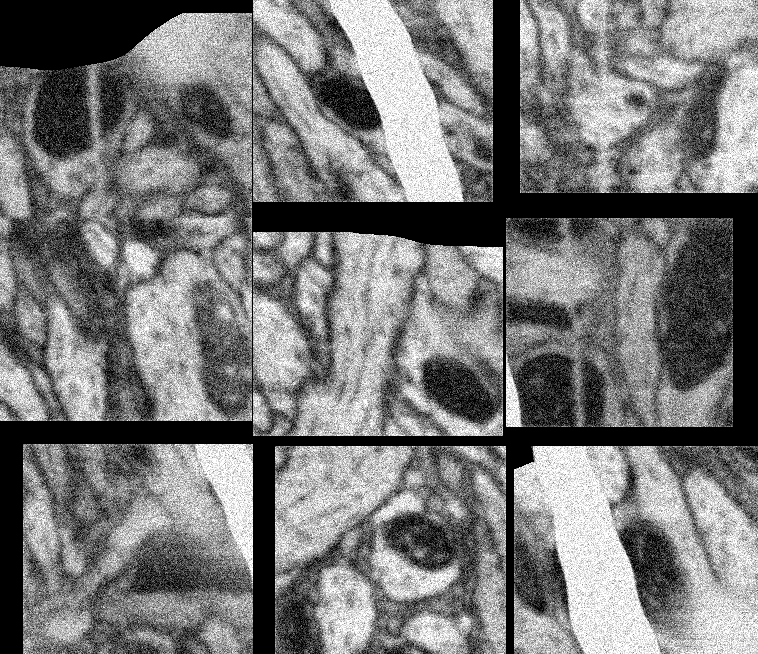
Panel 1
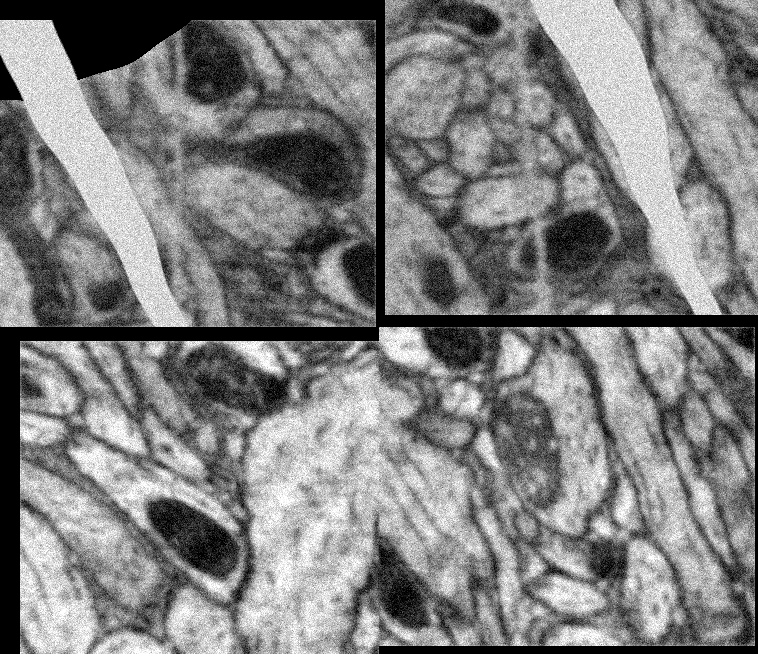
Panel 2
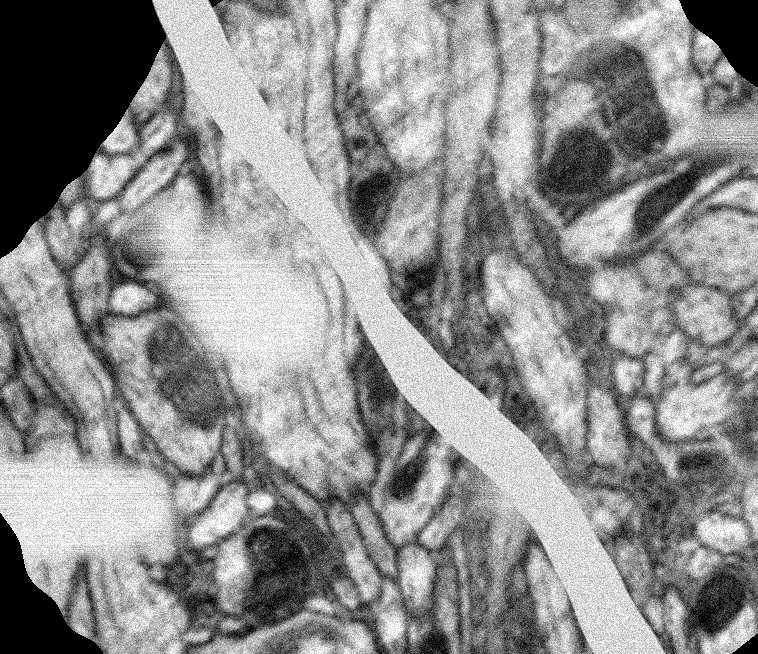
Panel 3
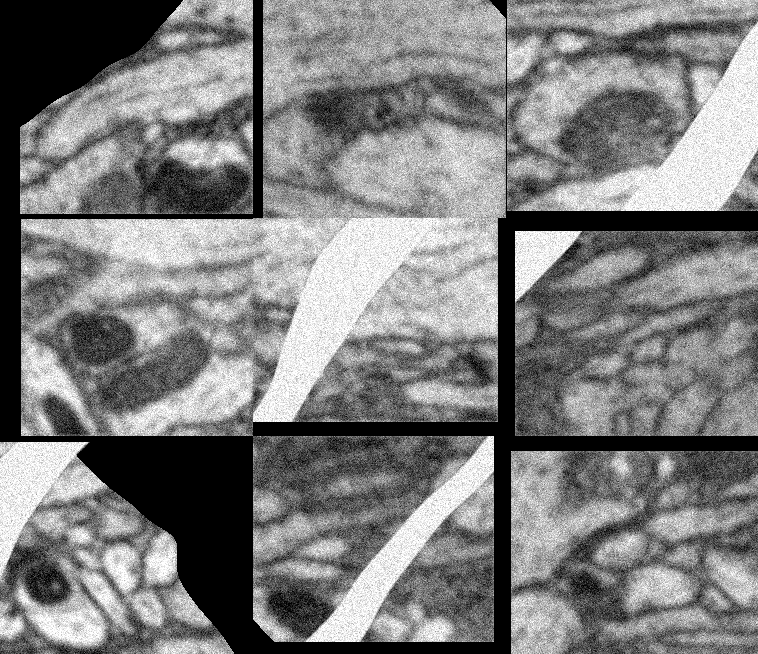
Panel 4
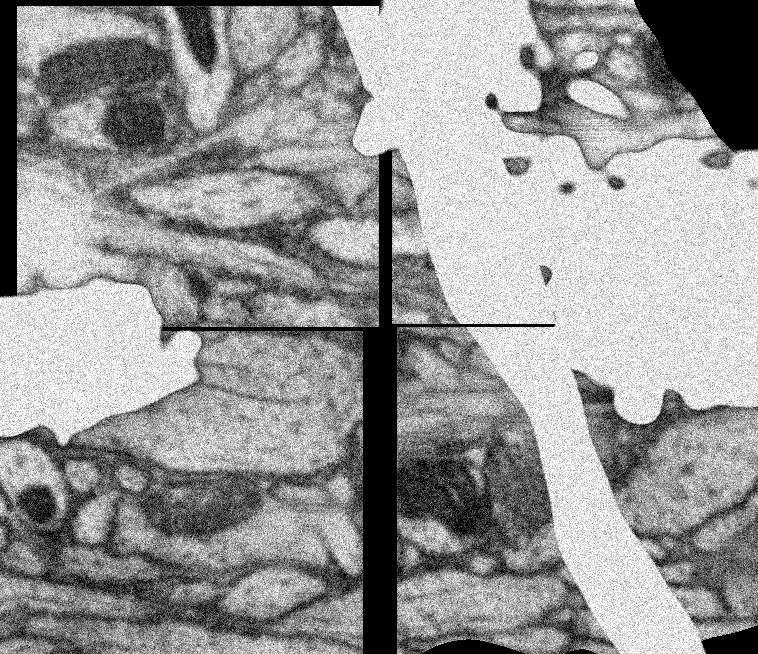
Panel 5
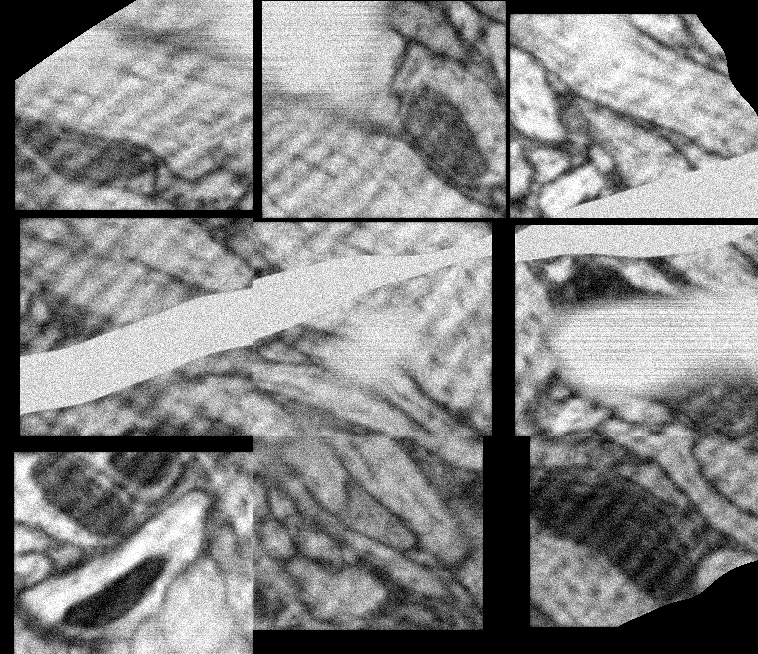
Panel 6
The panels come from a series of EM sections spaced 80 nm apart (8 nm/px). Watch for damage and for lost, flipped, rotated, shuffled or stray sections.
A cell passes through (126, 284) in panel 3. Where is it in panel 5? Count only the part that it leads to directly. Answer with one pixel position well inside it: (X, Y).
(91, 527)

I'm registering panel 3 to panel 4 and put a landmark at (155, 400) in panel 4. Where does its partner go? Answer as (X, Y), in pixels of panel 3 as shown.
(658, 86)

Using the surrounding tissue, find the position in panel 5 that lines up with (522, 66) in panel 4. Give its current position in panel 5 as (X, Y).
(270, 575)

